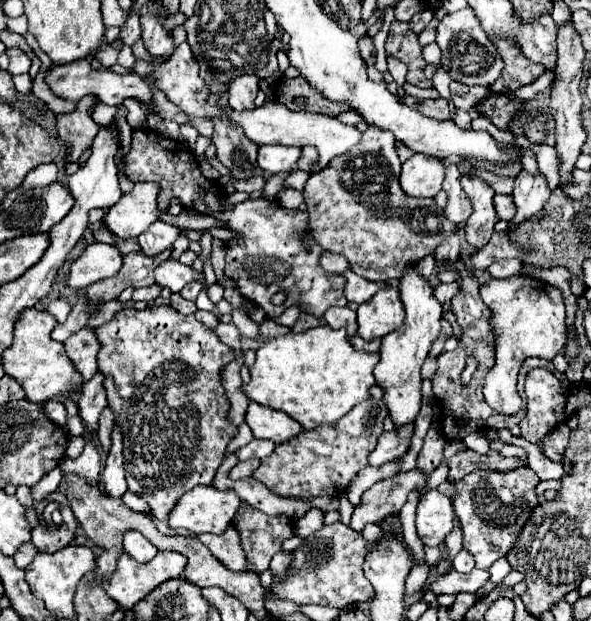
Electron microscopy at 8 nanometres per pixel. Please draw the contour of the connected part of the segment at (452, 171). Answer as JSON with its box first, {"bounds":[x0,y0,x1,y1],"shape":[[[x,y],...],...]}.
{"bounds":[442,165,472,225],"shape":[[[456,165],[446,167],[446,179],[444,179],[442,189],[448,195],[448,203],[446,203],[446,209],[444,209],[446,217],[454,223],[464,225],[466,219],[470,217],[470,213],[472,213],[472,203],[470,203],[470,199],[466,197],[464,189],[460,185],[460,173],[458,173]]]}

